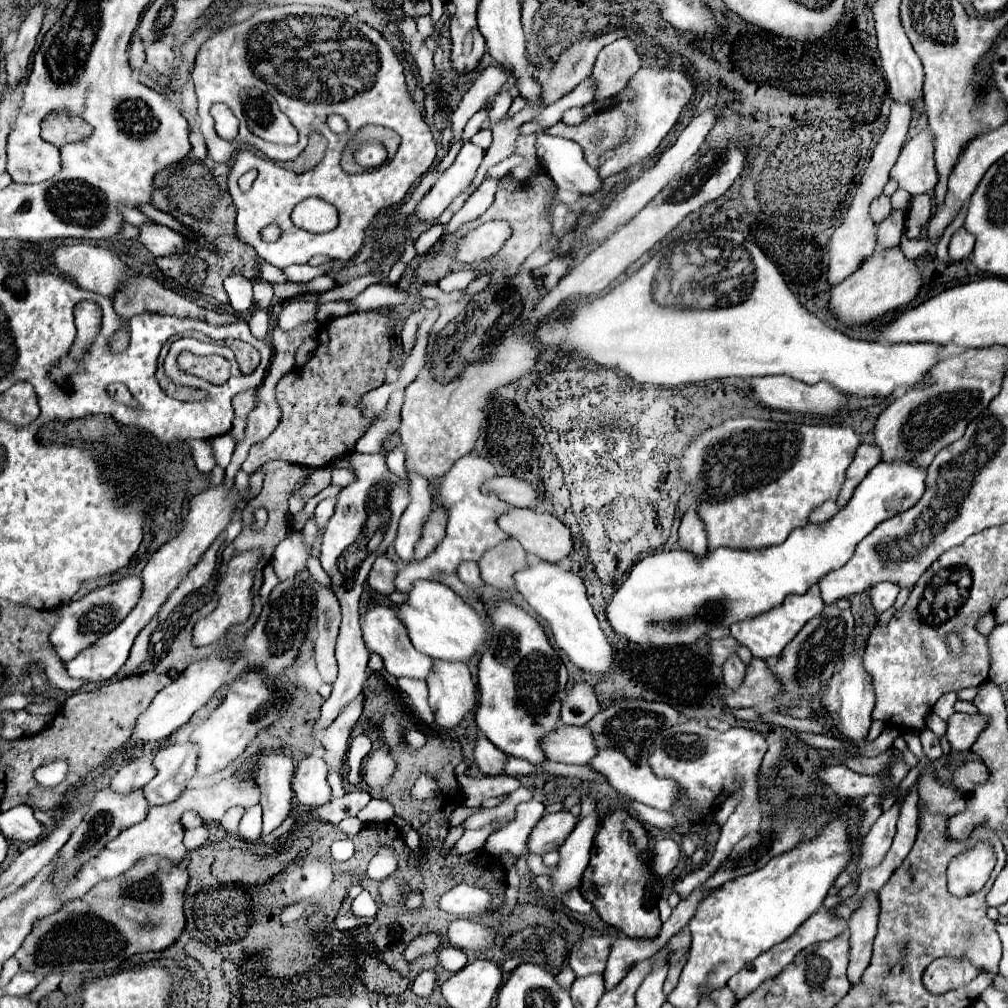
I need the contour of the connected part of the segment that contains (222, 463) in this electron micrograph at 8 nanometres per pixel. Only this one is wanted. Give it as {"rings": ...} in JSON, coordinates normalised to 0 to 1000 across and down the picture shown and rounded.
{"rings":[[[227,430],[217,432],[217,434],[211,436],[211,449],[213,449],[213,455],[215,455],[217,463],[225,463],[225,459],[228,459],[233,443],[234,438]]]}

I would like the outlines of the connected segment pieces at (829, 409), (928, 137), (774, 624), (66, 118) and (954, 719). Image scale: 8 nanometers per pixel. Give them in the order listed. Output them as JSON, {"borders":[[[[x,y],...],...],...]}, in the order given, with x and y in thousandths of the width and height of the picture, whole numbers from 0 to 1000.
{"borders":[[[[767,372],[767,374],[747,374],[743,376],[743,384],[749,394],[763,406],[773,408],[793,408],[793,410],[809,410],[809,412],[828,412],[838,400],[838,392],[826,386],[822,380],[801,382],[783,372]]],[[[916,128],[904,140],[898,142],[888,166],[884,168],[884,176],[902,193],[924,191],[926,186],[930,184],[926,152],[928,152],[926,132],[922,128]]],[[[805,580],[805,584],[797,590],[781,590],[779,596],[773,600],[773,602],[767,602],[765,606],[759,606],[755,610],[749,610],[749,612],[743,612],[735,618],[727,618],[725,620],[725,630],[735,638],[739,640],[747,652],[753,652],[753,654],[759,654],[759,652],[765,652],[765,650],[771,650],[777,646],[777,642],[793,628],[793,624],[803,616],[807,614],[809,610],[814,608],[814,604],[818,602],[816,594],[814,594],[814,586],[811,580]]],[[[57,110],[47,114],[41,120],[41,138],[53,142],[55,146],[61,146],[64,142],[72,142],[76,138],[84,138],[88,134],[90,126],[80,116],[68,114],[64,110]]],[[[945,707],[939,713],[939,735],[943,743],[947,745],[961,745],[967,737],[971,725],[977,721],[977,711],[969,709],[957,709],[957,707]]]]}

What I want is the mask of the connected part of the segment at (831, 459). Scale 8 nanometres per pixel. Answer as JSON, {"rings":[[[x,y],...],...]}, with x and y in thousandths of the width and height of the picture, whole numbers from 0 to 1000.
{"rings":[[[725,416],[719,418],[711,424],[699,426],[695,428],[691,434],[688,434],[688,438],[678,445],[676,451],[676,477],[686,485],[688,483],[688,491],[689,491],[689,507],[693,511],[693,515],[699,521],[699,529],[703,535],[703,547],[711,545],[711,543],[725,543],[725,545],[741,545],[741,547],[755,547],[761,545],[765,541],[771,541],[775,537],[781,535],[781,531],[787,525],[795,525],[803,519],[803,511],[816,501],[818,497],[830,497],[832,487],[836,483],[838,477],[838,467],[844,461],[850,443],[854,441],[852,432],[844,426],[844,424],[836,424],[836,422],[797,422],[797,420],[769,420],[769,418],[755,418],[755,416]]]}

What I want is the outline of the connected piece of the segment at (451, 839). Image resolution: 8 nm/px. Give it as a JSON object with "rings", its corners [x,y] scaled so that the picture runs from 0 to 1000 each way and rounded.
{"rings":[[[456,818],[445,821],[443,832],[440,833],[438,844],[440,846],[446,844],[457,828],[459,828],[459,823]]]}

